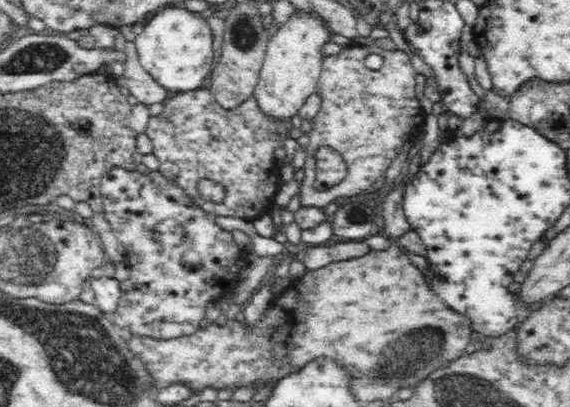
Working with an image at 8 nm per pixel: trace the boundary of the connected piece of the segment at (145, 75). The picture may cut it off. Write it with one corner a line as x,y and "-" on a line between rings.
127,41
124,44
123,51
126,52
126,61
124,64
124,75
127,79
127,89
130,95
135,97
139,103
153,105
153,103
162,103
167,99
167,89
163,88
138,61
138,55
135,48
135,41

